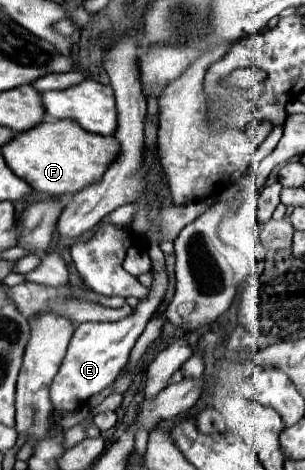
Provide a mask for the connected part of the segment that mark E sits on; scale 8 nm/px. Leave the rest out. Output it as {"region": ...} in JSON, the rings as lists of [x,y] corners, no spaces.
{"region":[[[152,271],[152,273],[154,273],[154,285],[150,289],[150,297],[140,301],[140,305],[134,309],[134,315],[116,323],[88,321],[76,327],[70,339],[66,357],[62,359],[62,365],[50,385],[50,401],[54,411],[74,411],[82,403],[86,403],[92,395],[110,387],[120,375],[120,371],[126,367],[136,339],[142,335],[146,323],[156,313],[156,307],[164,299],[164,293],[168,287],[168,277],[164,271]]]}

